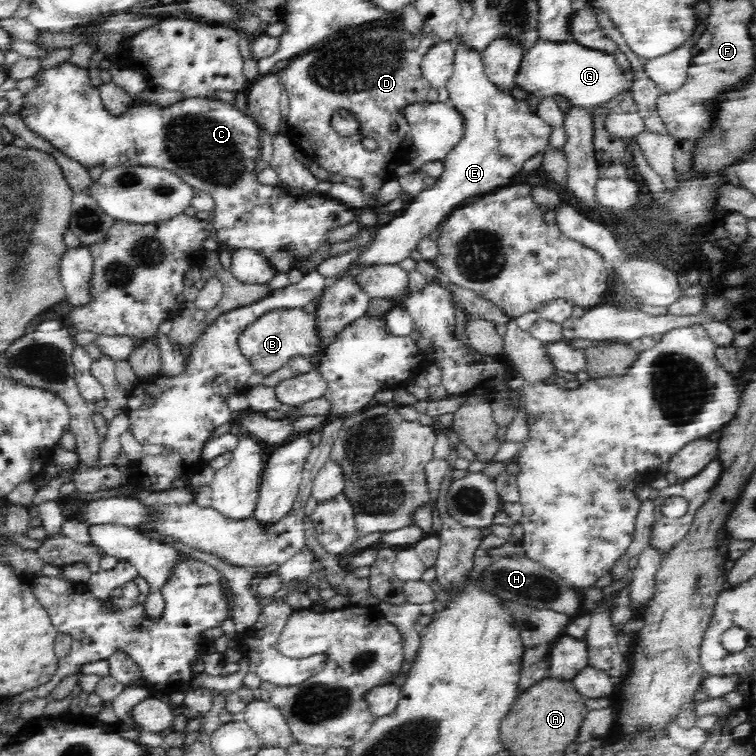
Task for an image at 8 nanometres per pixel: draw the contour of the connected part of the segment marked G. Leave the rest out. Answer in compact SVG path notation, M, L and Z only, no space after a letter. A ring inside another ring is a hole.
M539 39L530 51L523 56L522 63L519 66L518 75L515 77L515 83L528 95L534 95L541 99L559 99L570 102L572 105L579 106L585 110L599 107L607 103L610 99L618 96L625 91L630 90L633 78L625 74L624 70L618 66L612 54L592 50L590 48L577 44L576 41L570 41L566 44L554 41L543 41Z

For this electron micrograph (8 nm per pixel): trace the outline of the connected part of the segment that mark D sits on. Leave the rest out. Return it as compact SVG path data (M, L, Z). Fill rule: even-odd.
M402 22L376 23L369 26L364 26L360 29L351 30L344 32L343 34L336 35L331 40L332 42L328 40L321 46L314 48L312 52L308 52L308 54L304 54L304 56L294 59L290 62L290 65L287 68L281 70L282 83L284 84L284 89L286 89L286 92L288 93L289 99L289 116L287 118L288 130L292 130L292 135L296 134L296 136L291 136L291 141L294 143L296 148L303 152L305 158L308 158L311 162L317 162L319 166L324 168L324 170L327 170L330 174L342 174L344 178L358 178L358 180L362 183L362 188L360 189L362 190L362 193L372 197L382 189L382 186L385 183L388 183L392 179L398 178L395 174L396 169L400 165L409 162L409 153L413 147L411 127L408 123L406 123L406 117L402 117L402 112L409 107L409 104L427 101L428 92L431 89L431 85L428 83L428 80L424 78L421 65L426 52L428 52L430 48L433 48L438 41L430 28L424 27L419 34L412 35L412 33L408 32L408 30L404 27ZM342 110L352 113L352 115L358 119L358 123L360 123L360 134L356 134L356 136L339 136L338 132L334 130L331 124L333 115ZM392 124L396 124L398 127L396 128L395 133L390 130ZM364 138L374 138L378 144L378 147L375 150L367 150L361 143Z

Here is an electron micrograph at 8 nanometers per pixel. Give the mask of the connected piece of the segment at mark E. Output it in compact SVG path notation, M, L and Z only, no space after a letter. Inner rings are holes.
M460 44L455 48L453 76L447 81L449 100L463 117L462 140L448 152L443 173L434 186L426 187L415 199L399 206L399 213L389 213L374 229L372 242L357 257L361 264L398 264L416 250L418 242L440 226L453 210L473 203L478 197L510 185L526 160L538 152L546 153L552 127L531 112L528 100L520 101L500 93L486 77L482 54Z

